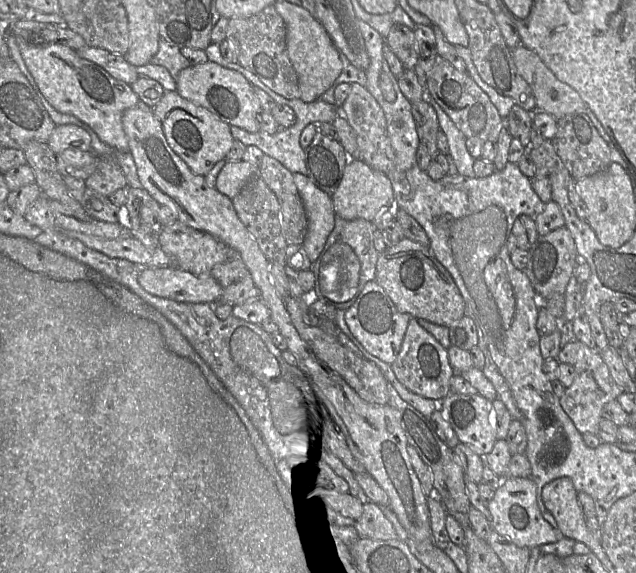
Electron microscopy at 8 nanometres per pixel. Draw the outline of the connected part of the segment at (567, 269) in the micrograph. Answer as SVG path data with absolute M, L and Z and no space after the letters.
M564 226L549 232L547 235L538 237L529 250L529 261L524 271L538 297L546 299L553 294L565 294L568 284L573 280L574 270L580 260L573 236Z

